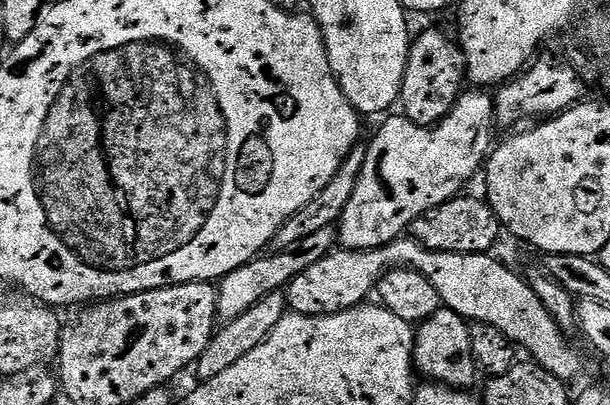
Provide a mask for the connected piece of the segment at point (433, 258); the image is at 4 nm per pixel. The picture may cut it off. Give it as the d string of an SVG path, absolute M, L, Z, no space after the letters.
M398 239L390 245L363 251L338 248L319 259L319 263L311 263L307 271L289 282L287 305L292 312L308 317L342 313L362 304L368 298L365 296L381 284L385 274L408 267L431 279L444 308L455 311L470 323L490 325L503 331L514 346L521 348L522 345L536 364L551 371L560 381L573 383L585 369L580 351L569 346L570 338L558 327L526 278L521 273L512 273L495 258L487 253L436 253L412 239Z

